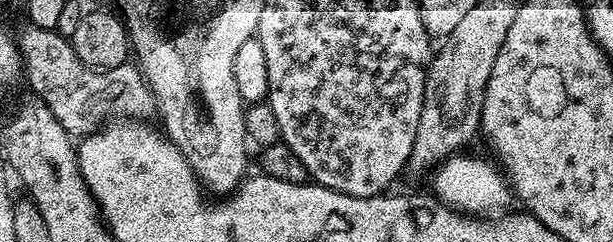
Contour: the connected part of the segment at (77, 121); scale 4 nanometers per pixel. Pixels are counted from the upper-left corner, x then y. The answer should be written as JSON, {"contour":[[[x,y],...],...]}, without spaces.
{"contour":[[[23,26],[22,36],[17,36],[18,50],[22,52],[24,79],[35,96],[64,125],[72,137],[85,137],[94,134],[111,118],[117,109],[119,116],[129,116],[134,121],[146,121],[156,111],[154,94],[146,84],[146,78],[133,62],[127,61],[119,67],[99,71],[86,67],[80,57],[76,57],[70,40],[58,34],[57,30],[48,31],[39,27]]]}

